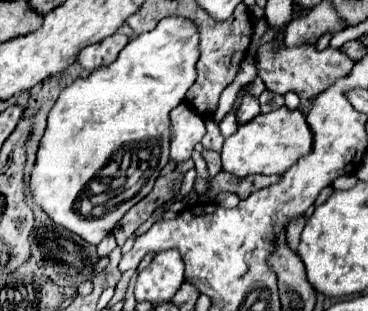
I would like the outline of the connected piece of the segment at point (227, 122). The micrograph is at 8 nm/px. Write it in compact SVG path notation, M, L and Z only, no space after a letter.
M228 112L228 114L222 118L222 122L220 122L218 126L220 126L222 136L234 134L234 132L236 132L236 112Z

